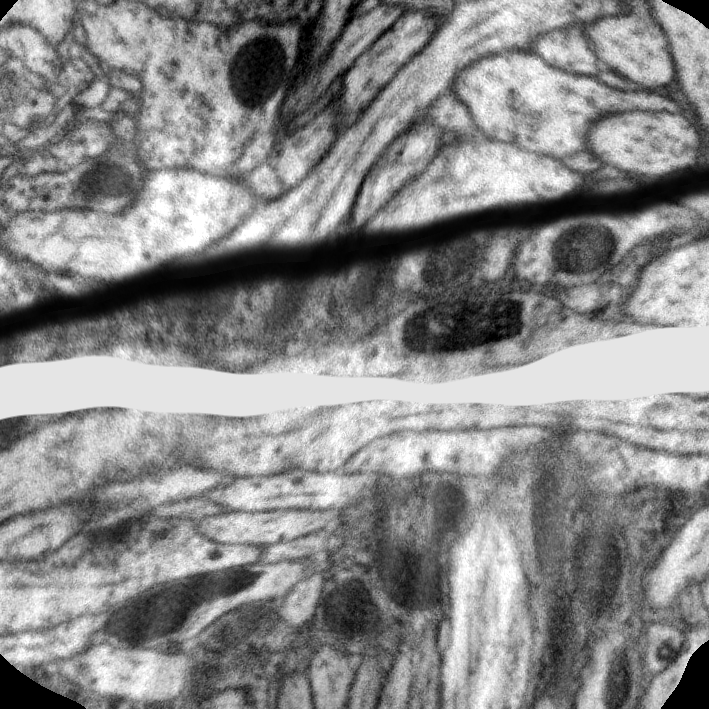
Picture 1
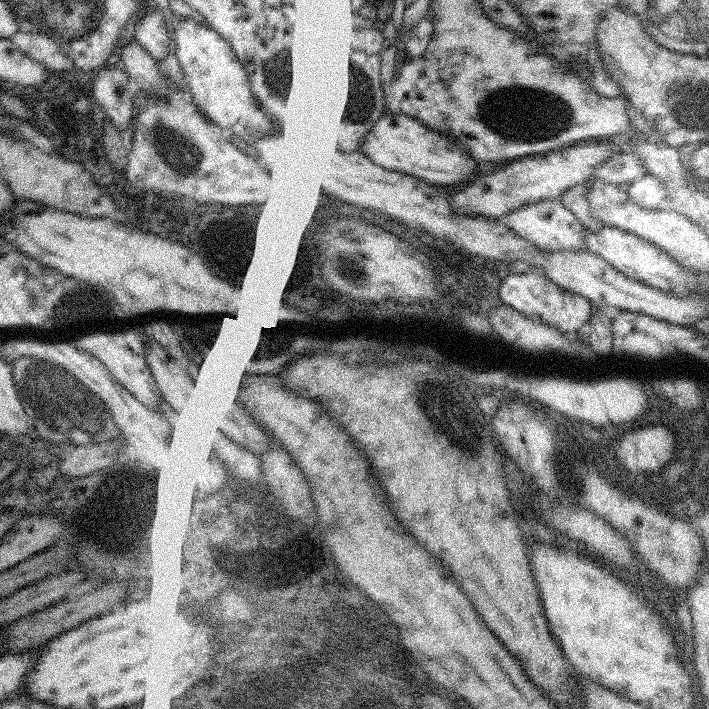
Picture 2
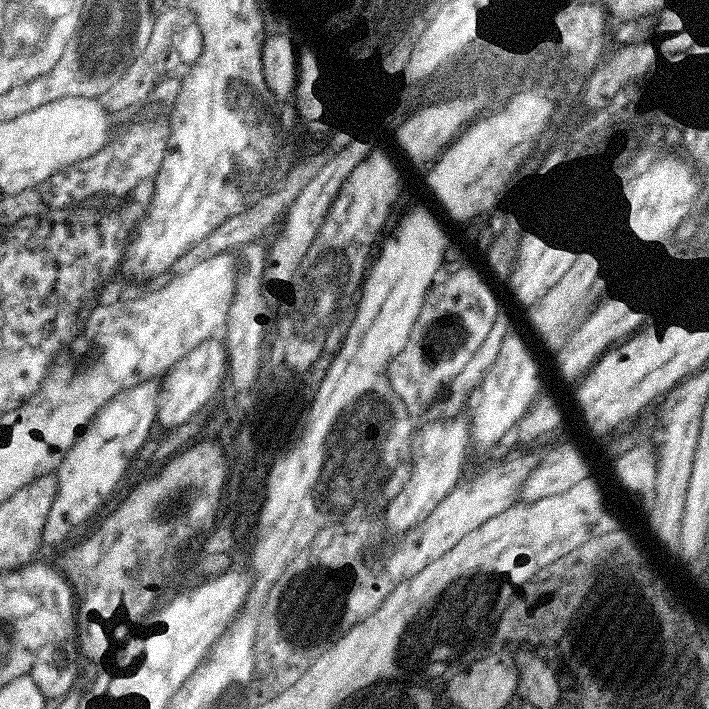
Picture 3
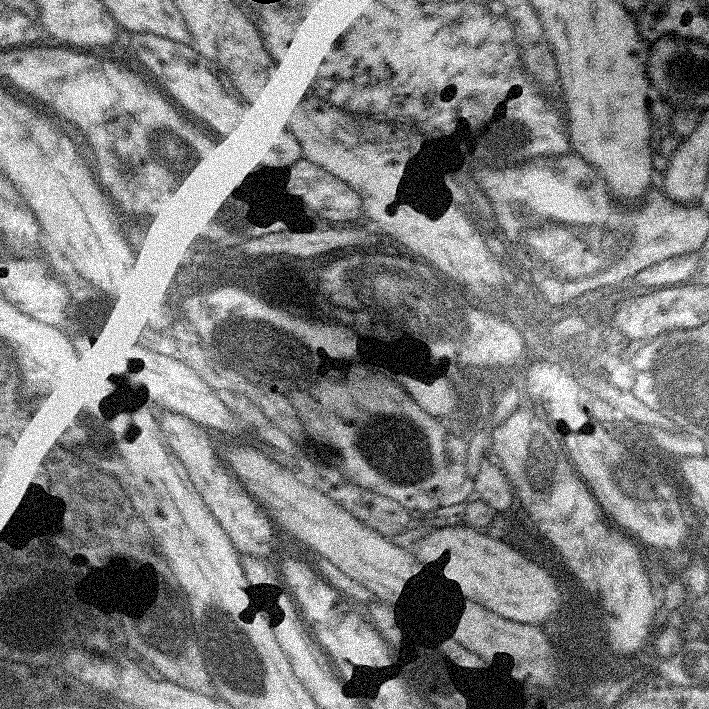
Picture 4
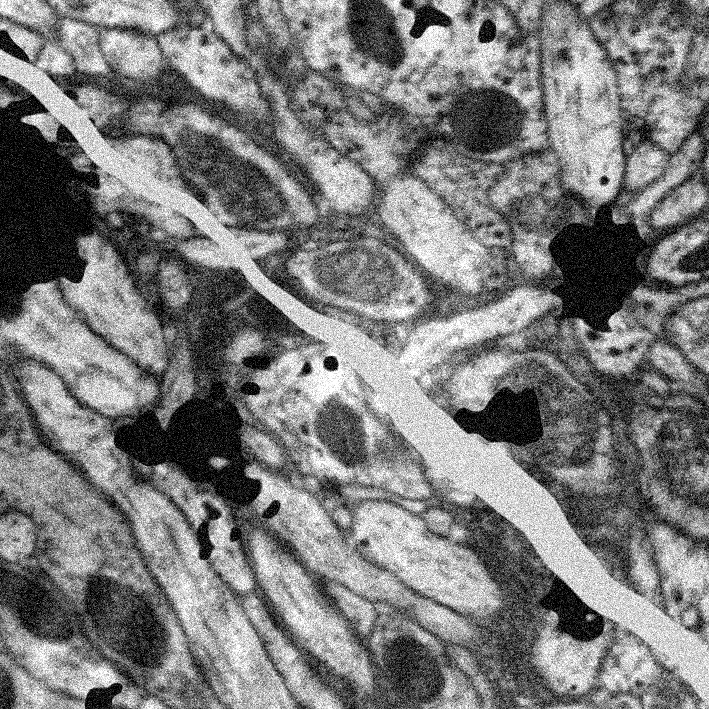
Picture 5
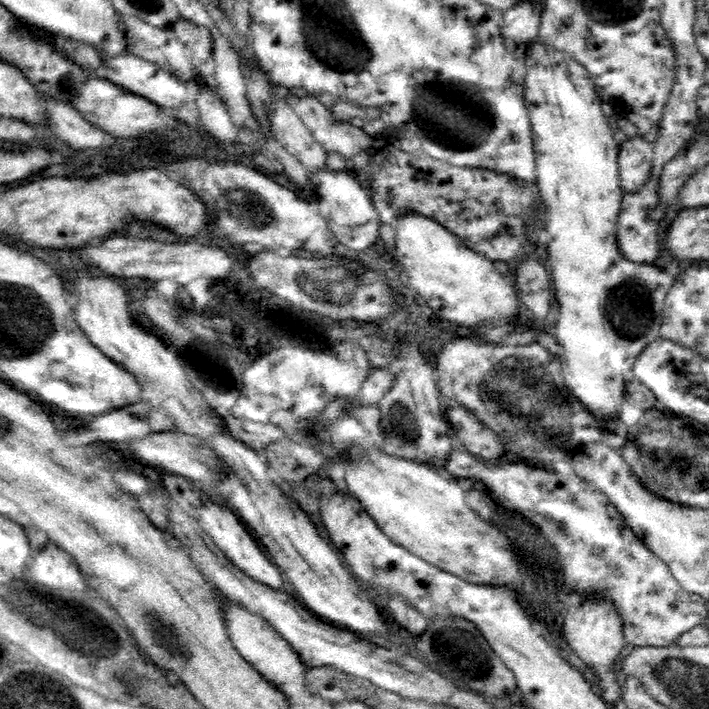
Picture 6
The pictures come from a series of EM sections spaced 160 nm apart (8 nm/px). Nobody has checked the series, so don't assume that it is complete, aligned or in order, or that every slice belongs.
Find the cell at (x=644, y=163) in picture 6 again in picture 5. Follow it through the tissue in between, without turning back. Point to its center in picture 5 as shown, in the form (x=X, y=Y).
(x=646, y=162)

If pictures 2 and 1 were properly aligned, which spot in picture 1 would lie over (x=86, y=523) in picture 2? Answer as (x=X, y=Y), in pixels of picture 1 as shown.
(x=350, y=671)

